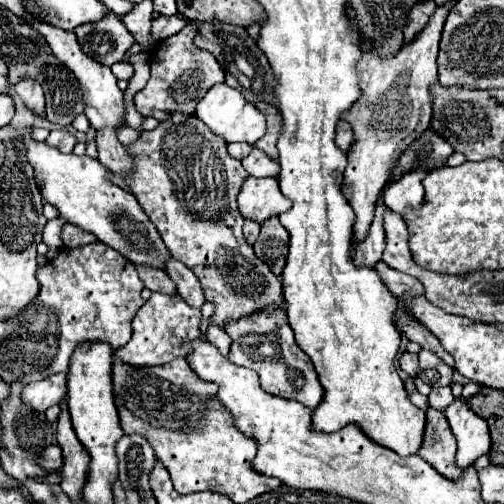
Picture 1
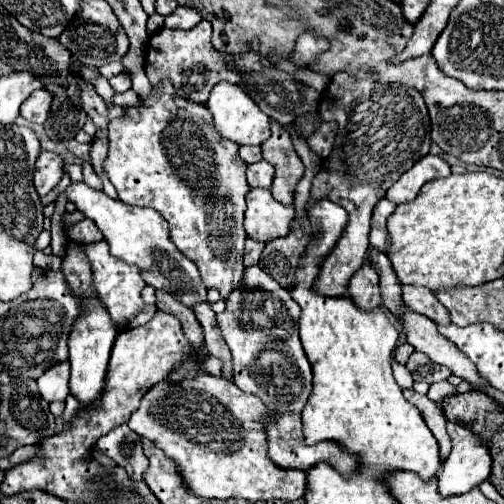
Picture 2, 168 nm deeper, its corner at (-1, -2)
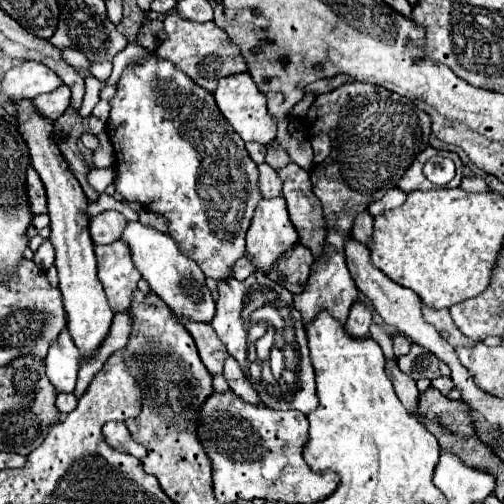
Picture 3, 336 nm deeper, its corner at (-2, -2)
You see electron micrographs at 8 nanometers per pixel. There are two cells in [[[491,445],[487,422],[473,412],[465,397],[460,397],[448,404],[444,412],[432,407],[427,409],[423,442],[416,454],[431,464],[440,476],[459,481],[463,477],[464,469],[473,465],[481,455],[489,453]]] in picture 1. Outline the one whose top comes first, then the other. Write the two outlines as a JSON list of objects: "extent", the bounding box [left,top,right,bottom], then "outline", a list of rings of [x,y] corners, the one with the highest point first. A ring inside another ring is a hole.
[{"extent":[444,397,491,468],"outline":[[[465,397],[447,405],[444,414],[456,439],[455,462],[467,468],[491,449],[491,436],[487,422],[473,412]]]},{"extent":[416,407,464,481],"outline":[[[430,407],[426,411],[423,442],[416,454],[447,480],[459,481],[463,477],[464,468],[460,468],[455,462],[455,436],[444,412],[436,408]]]}]

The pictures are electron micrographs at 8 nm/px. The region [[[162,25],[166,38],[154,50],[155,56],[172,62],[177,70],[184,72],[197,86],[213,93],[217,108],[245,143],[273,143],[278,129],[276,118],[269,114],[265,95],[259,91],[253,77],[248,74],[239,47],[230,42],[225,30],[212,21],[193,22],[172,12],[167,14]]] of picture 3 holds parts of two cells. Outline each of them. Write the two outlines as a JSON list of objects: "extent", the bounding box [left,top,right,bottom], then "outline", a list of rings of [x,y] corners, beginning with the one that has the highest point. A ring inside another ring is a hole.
[{"extent":[154,12,248,93],"outline":[[[170,12],[162,25],[166,38],[154,50],[155,56],[163,61],[172,62],[177,70],[184,72],[197,86],[207,92],[214,93],[221,78],[248,72],[239,47],[230,42],[225,30],[216,26],[214,22],[193,22]]]},{"extent":[213,72,278,145],"outline":[[[248,72],[221,78],[213,97],[225,120],[229,122],[229,125],[241,136],[245,143],[258,142],[258,144],[269,145],[269,143],[275,141],[278,123],[276,118],[269,114],[267,99],[259,91],[253,77]]]}]

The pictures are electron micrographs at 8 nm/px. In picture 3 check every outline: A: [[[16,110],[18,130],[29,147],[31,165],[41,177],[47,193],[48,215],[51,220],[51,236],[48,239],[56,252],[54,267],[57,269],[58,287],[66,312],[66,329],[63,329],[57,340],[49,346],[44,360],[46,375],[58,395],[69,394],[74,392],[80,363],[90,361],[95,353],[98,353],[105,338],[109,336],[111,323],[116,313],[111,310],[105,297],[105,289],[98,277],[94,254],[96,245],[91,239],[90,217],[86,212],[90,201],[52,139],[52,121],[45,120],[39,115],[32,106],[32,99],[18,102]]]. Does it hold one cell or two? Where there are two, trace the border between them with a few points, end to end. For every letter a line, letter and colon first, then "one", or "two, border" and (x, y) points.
A: two, border (67, 329), (78, 350), (80, 362)

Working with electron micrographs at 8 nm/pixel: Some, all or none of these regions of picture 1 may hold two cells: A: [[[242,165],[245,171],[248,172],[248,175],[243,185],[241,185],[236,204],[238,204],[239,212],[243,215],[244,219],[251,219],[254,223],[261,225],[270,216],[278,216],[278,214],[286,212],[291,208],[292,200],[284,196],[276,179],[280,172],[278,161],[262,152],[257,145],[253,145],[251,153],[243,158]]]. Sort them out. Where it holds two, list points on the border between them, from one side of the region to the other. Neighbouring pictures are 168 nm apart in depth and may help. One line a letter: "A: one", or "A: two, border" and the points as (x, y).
A: two, border (248, 175), (259, 177), (271, 176), (275, 178)

